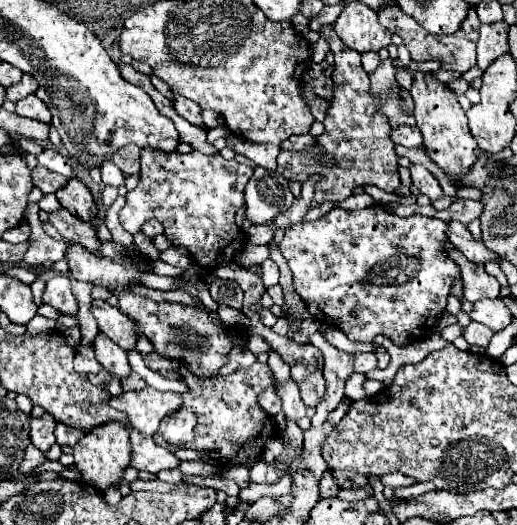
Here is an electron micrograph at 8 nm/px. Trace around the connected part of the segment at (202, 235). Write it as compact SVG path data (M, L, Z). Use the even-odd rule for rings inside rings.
M144 148L140 156L140 172L142 178L138 186L126 194L126 204L120 210L120 222L130 234L138 234L144 222L156 218L162 222L164 234L172 240L172 246L186 248L204 270L212 272L224 264L234 262L234 256L246 244L246 238L242 230L236 226L234 216L244 206L244 186L252 176L252 168L248 164L238 164L236 160L224 160L219 153L205 155L204 158L204 154L196 150L185 154L174 154L174 152Z

